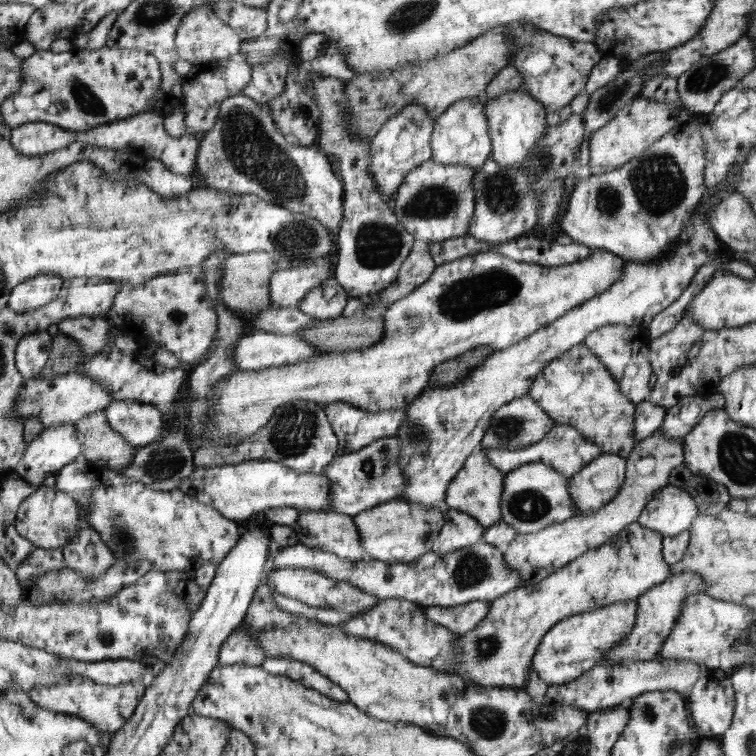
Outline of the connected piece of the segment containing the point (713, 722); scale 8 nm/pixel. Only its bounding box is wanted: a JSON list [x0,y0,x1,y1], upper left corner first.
[687,669,735,737]

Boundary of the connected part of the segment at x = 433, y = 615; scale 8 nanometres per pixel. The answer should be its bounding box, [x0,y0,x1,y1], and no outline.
[427,601,488,636]

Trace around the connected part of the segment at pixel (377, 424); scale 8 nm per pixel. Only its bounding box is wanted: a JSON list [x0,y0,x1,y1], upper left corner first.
[323,402,406,454]

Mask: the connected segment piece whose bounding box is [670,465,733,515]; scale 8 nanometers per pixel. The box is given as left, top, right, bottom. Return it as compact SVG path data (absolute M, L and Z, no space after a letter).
M680 465L670 474L670 484L689 492L698 506L699 515L714 515L724 512L733 500L728 489L722 483L693 473L684 465Z

